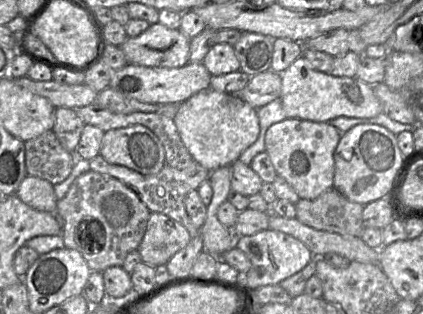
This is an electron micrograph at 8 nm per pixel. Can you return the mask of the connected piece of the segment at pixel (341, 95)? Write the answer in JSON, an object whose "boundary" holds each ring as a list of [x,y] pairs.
{"boundary":[[[297,58],[281,74],[281,103],[287,118],[329,122],[337,117],[371,118],[382,112],[372,85],[355,77],[337,77],[311,68],[304,58]]]}

